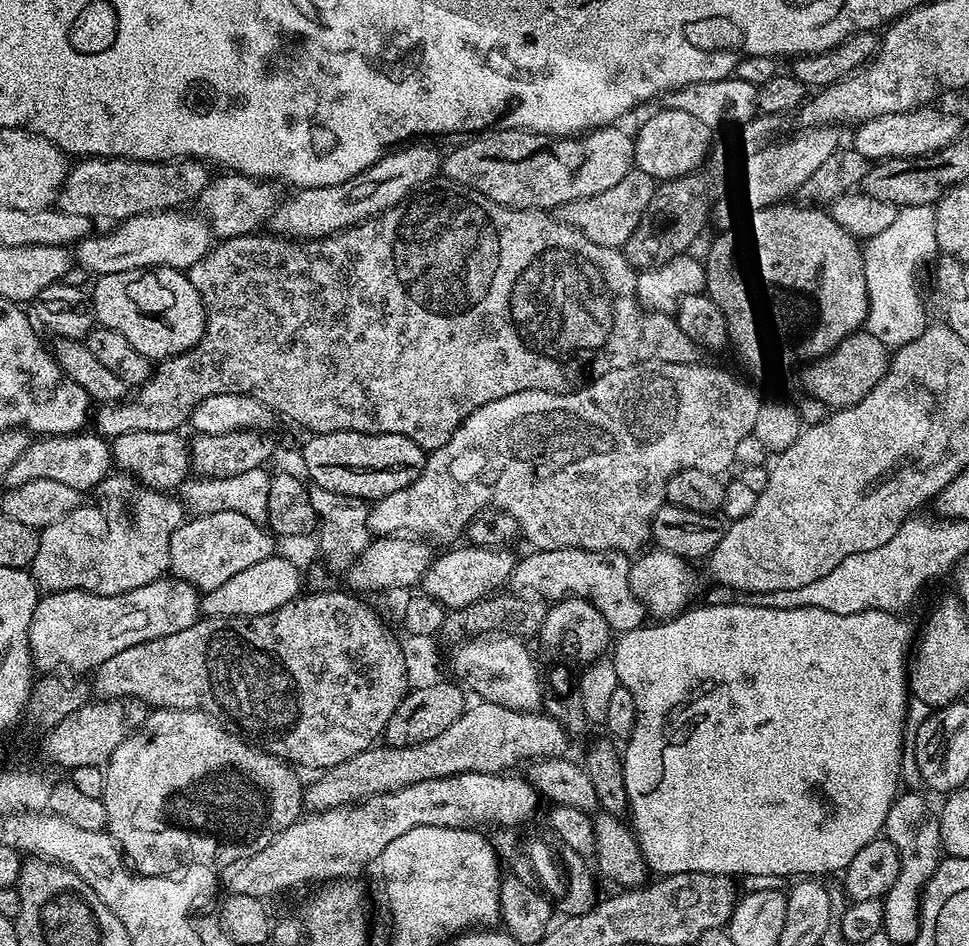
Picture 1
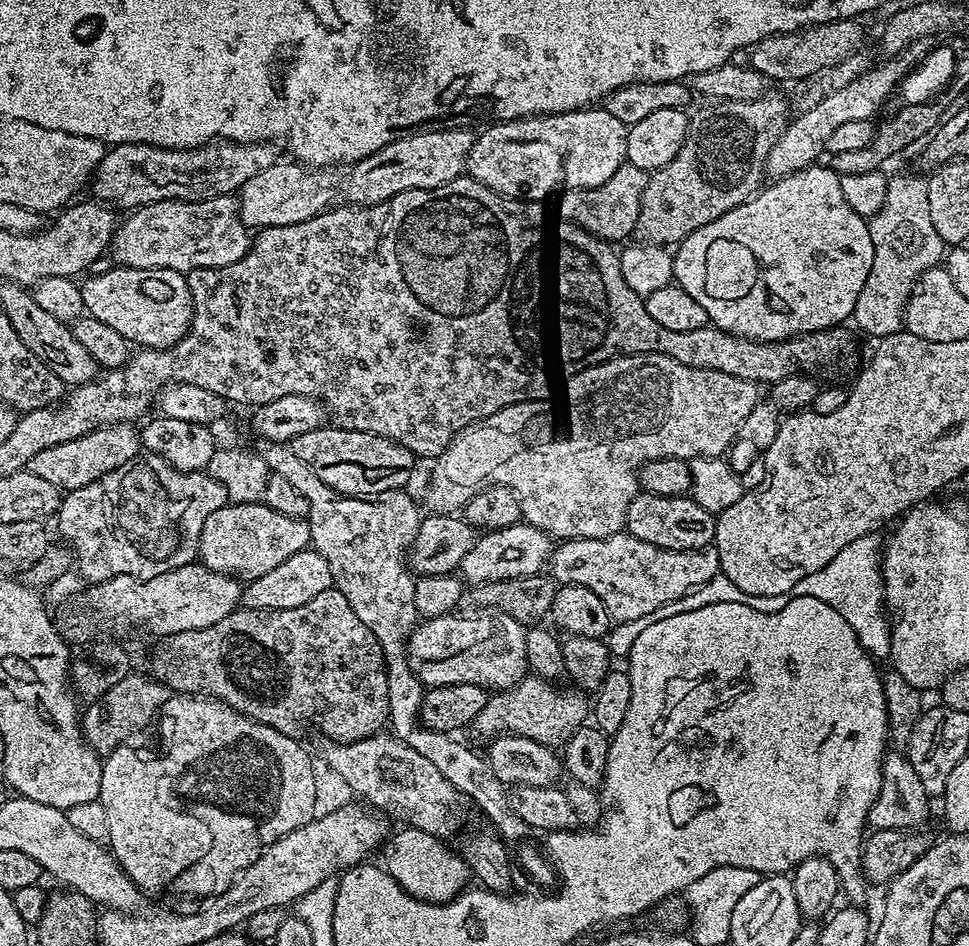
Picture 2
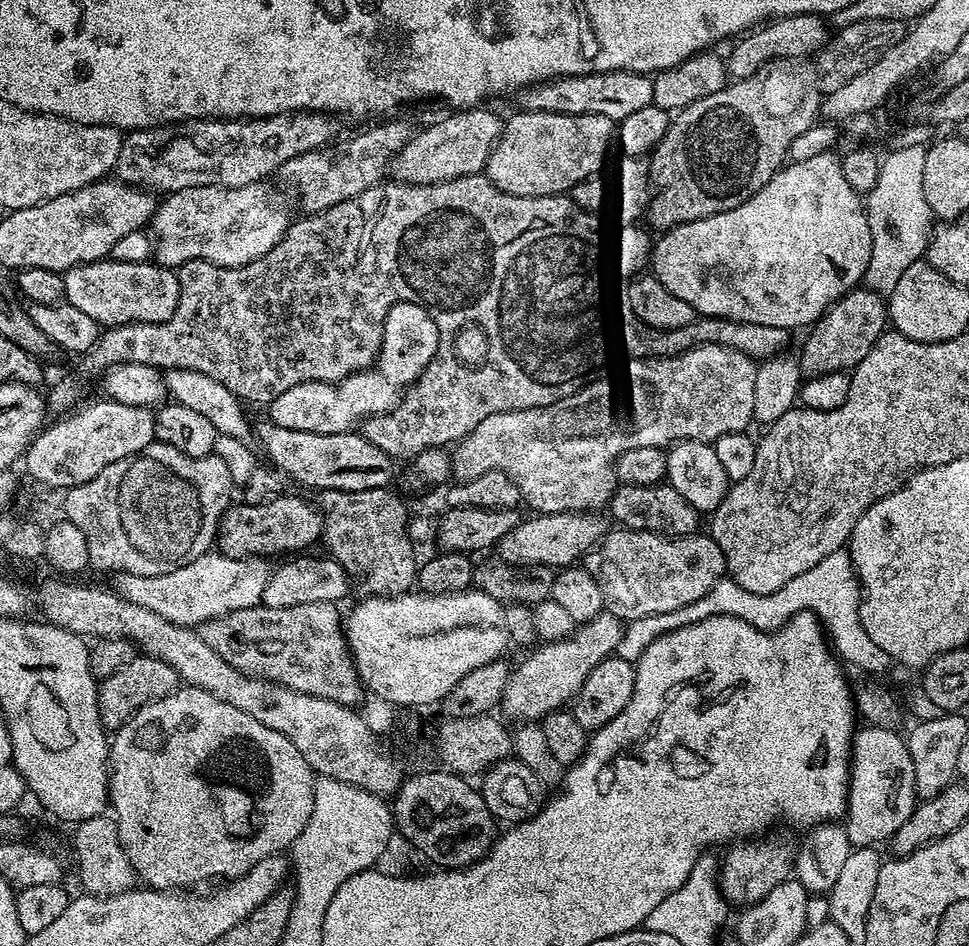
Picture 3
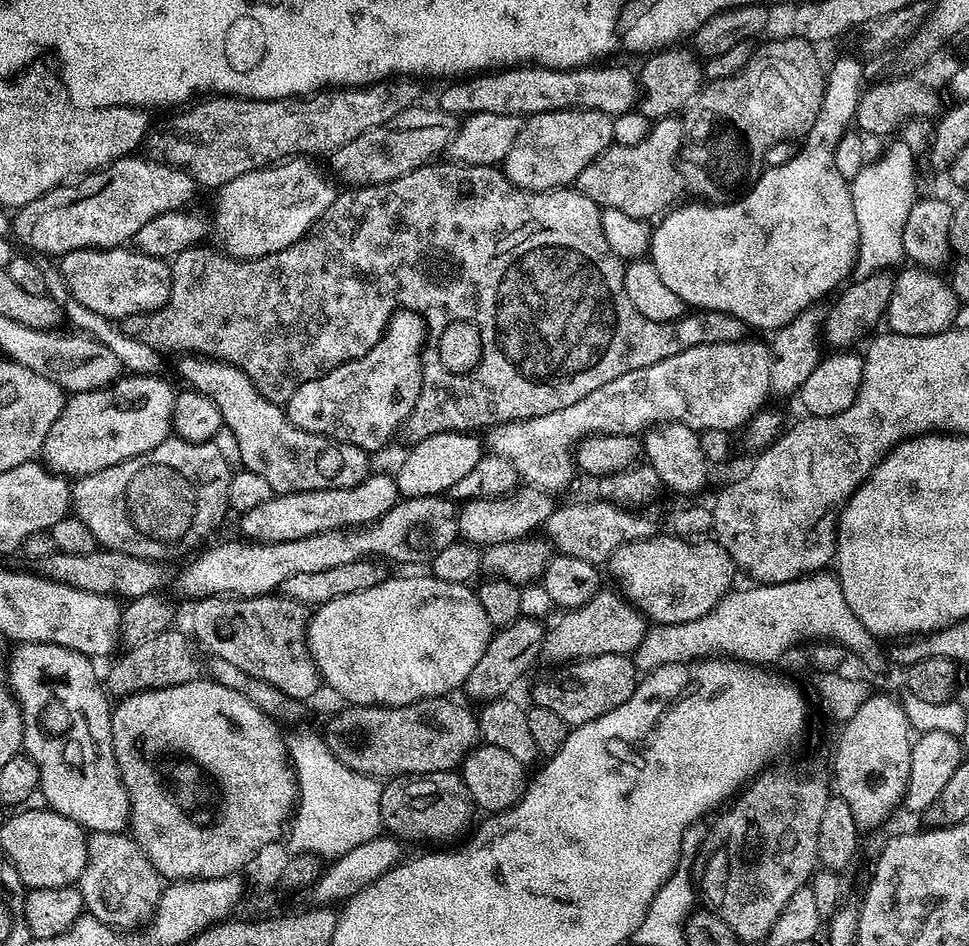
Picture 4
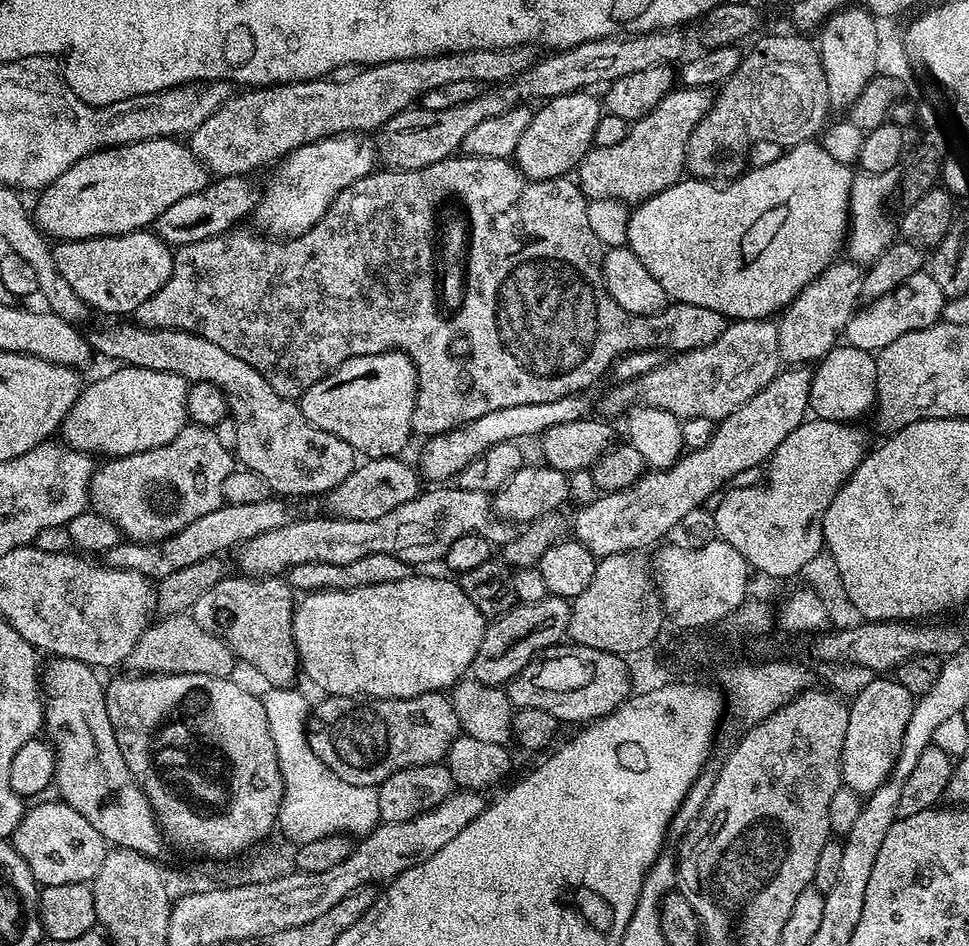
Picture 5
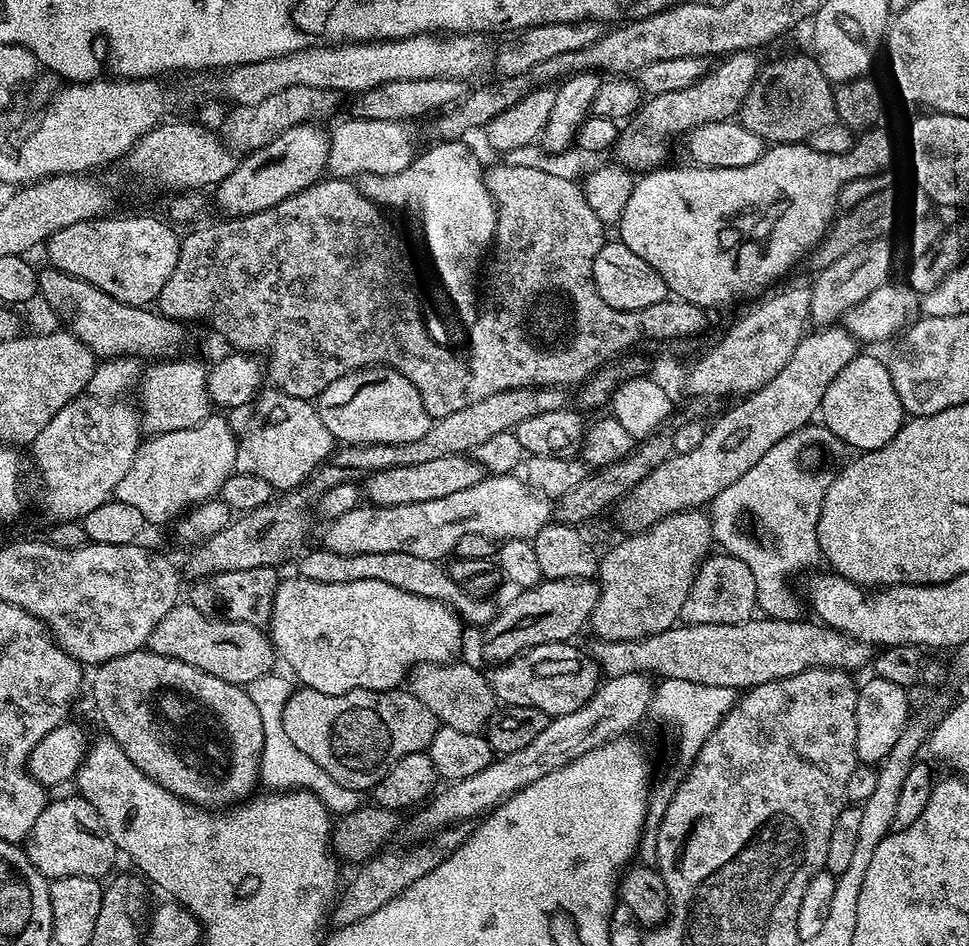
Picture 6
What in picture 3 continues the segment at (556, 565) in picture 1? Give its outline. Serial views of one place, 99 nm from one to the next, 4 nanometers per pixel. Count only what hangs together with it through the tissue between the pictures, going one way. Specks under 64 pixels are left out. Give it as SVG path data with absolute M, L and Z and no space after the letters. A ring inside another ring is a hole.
M609 531L599 545L586 557L589 574L596 579L604 595L607 611L622 622L646 618L650 614L670 614L670 610L682 610L705 596L718 581L725 579L724 549L719 539L693 534L690 536L659 536L657 532Z

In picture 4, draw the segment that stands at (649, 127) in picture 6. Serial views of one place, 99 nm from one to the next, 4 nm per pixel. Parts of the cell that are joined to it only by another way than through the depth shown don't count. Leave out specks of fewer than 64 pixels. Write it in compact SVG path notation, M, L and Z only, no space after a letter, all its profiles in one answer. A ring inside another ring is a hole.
M665 118L655 121L646 138L634 142L634 146L613 143L601 156L594 158L582 174L578 174L574 182L576 191L586 194L586 198L599 204L601 209L613 208L642 221L648 222L652 220L651 216L667 213L685 189L675 162L680 153L681 132L679 119Z

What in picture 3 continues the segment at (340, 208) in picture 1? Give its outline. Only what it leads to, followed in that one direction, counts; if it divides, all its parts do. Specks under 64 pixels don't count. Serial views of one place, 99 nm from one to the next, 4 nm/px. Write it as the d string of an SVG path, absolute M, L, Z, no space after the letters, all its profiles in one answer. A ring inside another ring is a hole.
M488 106L465 108L453 111L451 114L453 116L444 116L437 124L432 124L429 128L422 129L421 132L419 129L412 135L410 142L406 142L406 146L402 146L402 150L398 150L398 154L392 159L390 169L390 176L393 181L401 184L437 184L463 176L478 176L487 169L492 147L495 146L500 137L501 117L496 117L488 109Z

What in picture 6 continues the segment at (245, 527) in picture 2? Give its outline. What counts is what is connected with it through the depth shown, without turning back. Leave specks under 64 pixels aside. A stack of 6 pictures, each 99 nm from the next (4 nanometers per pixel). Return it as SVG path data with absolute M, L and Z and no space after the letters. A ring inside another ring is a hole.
M467 455L447 456L434 458L431 462L421 462L418 466L398 466L382 470L363 481L362 492L369 505L378 508L402 506L410 502L430 502L430 498L446 498L446 494L458 494L458 490L474 486L485 475L484 467Z

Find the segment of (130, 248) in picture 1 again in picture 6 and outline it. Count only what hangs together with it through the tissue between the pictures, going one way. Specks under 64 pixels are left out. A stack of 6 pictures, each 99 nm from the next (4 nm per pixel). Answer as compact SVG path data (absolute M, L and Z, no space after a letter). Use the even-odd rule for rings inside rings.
M344 118L341 124L336 124L330 128L328 132L328 163L327 171L336 178L359 178L364 172L366 174L398 174L402 170L406 170L406 166L410 166L410 162L415 160L418 155L418 147L416 148L416 140L412 137L412 132L405 121L399 120L398 122L370 122L369 120L354 120L351 118Z

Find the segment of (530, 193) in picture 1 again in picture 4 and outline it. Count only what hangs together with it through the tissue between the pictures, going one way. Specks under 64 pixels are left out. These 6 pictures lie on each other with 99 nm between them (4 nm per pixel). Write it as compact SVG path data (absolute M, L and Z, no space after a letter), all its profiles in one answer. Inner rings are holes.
M567 108L557 112L543 112L537 116L527 117L521 123L520 133L514 138L510 152L502 161L502 171L508 181L517 184L528 192L545 192L551 188L562 188L571 185L613 143L612 139L613 117L605 112L595 112L593 108Z

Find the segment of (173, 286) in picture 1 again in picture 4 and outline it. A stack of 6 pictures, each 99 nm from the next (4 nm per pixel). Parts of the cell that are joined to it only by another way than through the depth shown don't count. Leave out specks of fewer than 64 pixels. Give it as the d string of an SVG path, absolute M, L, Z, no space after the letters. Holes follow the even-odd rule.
M128 246L118 248L83 248L74 250L59 257L60 272L64 275L64 284L73 301L95 314L104 315L106 319L115 322L124 320L127 316L153 312L166 303L172 293L172 270L165 261L150 258L146 254L137 252Z

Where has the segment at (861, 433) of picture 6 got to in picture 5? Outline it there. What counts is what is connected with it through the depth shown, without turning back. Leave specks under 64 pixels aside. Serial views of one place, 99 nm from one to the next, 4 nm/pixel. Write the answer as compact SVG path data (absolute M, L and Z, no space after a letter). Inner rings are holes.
M849 344L836 345L813 371L809 411L819 420L854 422L873 409L876 400L877 364L875 355Z

